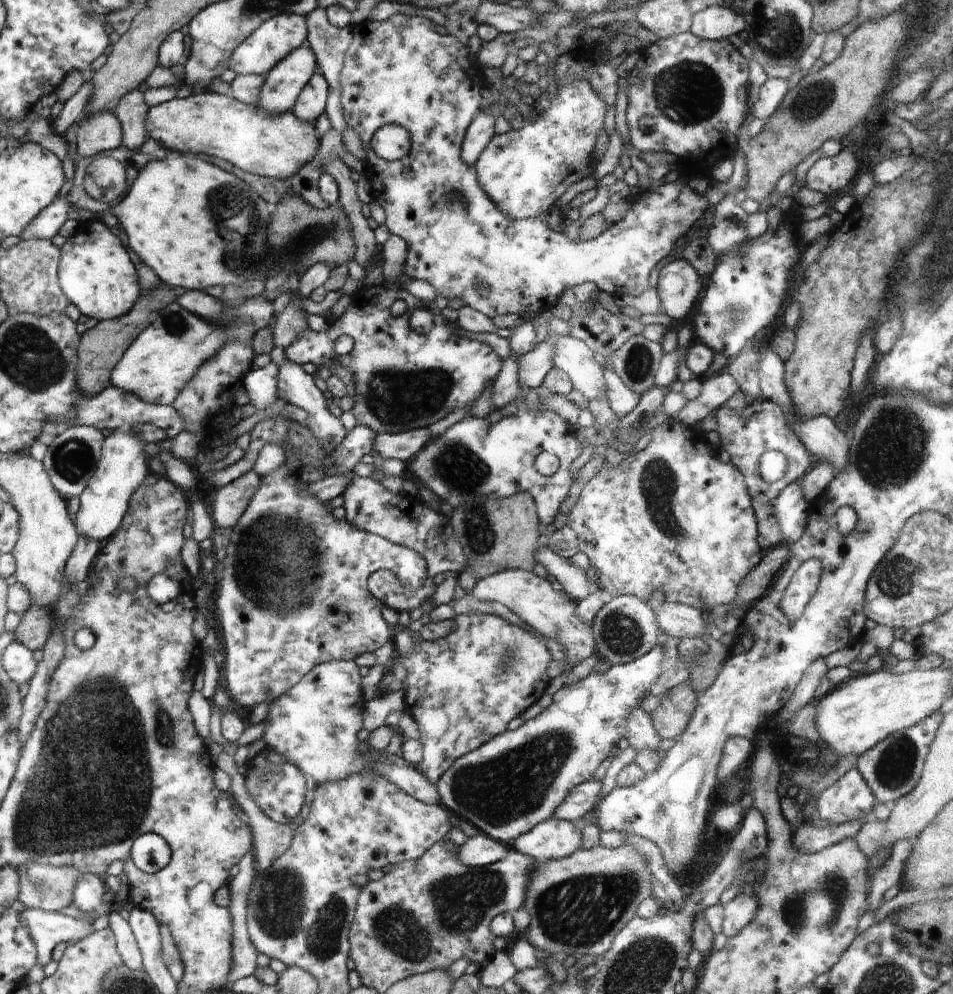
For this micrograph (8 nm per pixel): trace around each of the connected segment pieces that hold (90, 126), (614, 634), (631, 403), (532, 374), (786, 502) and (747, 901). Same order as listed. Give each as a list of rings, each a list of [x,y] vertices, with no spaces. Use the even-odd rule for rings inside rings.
[[[113,111],[90,114],[76,127],[76,150],[84,158],[122,145],[122,127]]]
[[[634,595],[610,597],[597,612],[591,624],[596,644],[595,654],[611,665],[634,662],[650,652],[659,642],[660,626],[650,605]]]
[[[609,362],[602,367],[603,378],[607,385],[605,394],[608,396],[608,404],[610,408],[612,408],[612,412],[622,420],[622,418],[626,418],[626,416],[636,408],[641,394],[636,394],[636,392],[632,392],[630,388],[626,388],[626,386],[622,384],[622,380],[618,378],[616,372],[611,368]]]
[[[550,333],[544,341],[538,343],[531,351],[528,351],[518,365],[518,378],[529,389],[539,388],[548,371],[554,367],[554,344],[556,335]]]
[[[803,478],[789,484],[772,500],[773,516],[781,531],[782,543],[788,546],[800,540],[808,520],[809,501],[804,498]]]
[[[754,892],[739,894],[723,906],[724,920],[722,920],[722,934],[726,938],[734,938],[742,930],[746,928],[758,912],[759,902]]]

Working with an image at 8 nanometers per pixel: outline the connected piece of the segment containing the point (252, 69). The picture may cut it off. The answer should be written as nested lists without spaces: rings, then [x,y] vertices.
[[[279,14],[262,22],[244,42],[236,46],[228,60],[228,68],[237,75],[267,75],[278,62],[286,58],[296,48],[306,44],[307,19],[297,14]]]

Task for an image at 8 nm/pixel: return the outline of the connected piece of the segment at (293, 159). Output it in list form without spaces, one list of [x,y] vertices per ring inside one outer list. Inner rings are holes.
[[[204,91],[192,93],[186,98],[165,101],[154,107],[149,107],[146,116],[146,132],[148,137],[158,140],[168,150],[191,155],[211,156],[231,162],[244,172],[258,176],[284,180],[298,173],[298,170],[310,162],[319,148],[319,138],[314,130],[315,125],[306,124],[294,116],[293,111],[278,114],[274,118],[266,116],[255,105],[244,104],[229,95]]]

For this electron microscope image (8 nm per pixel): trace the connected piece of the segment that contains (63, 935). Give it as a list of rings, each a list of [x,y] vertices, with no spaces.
[[[25,909],[23,923],[38,948],[38,964],[50,962],[53,948],[61,942],[78,942],[93,932],[92,921],[84,915]]]

